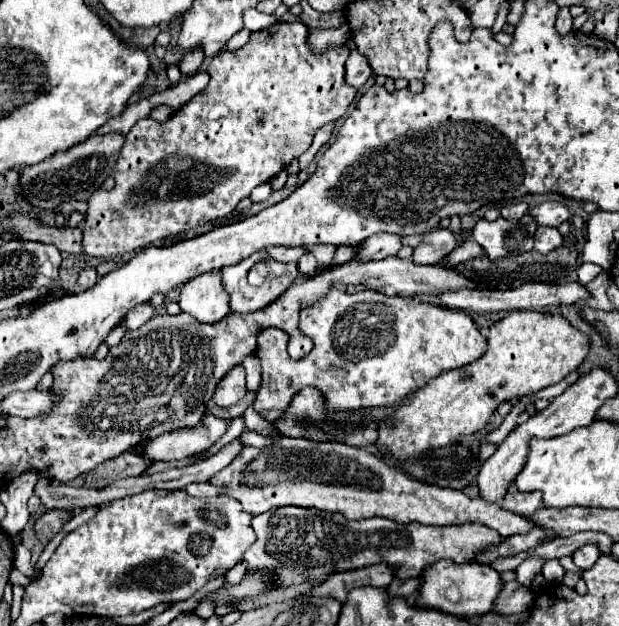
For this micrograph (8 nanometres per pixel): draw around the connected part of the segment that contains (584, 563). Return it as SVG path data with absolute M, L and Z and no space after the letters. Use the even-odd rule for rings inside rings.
M585 544L579 550L575 550L575 554L571 558L581 570L589 570L599 558L599 548L595 544Z

